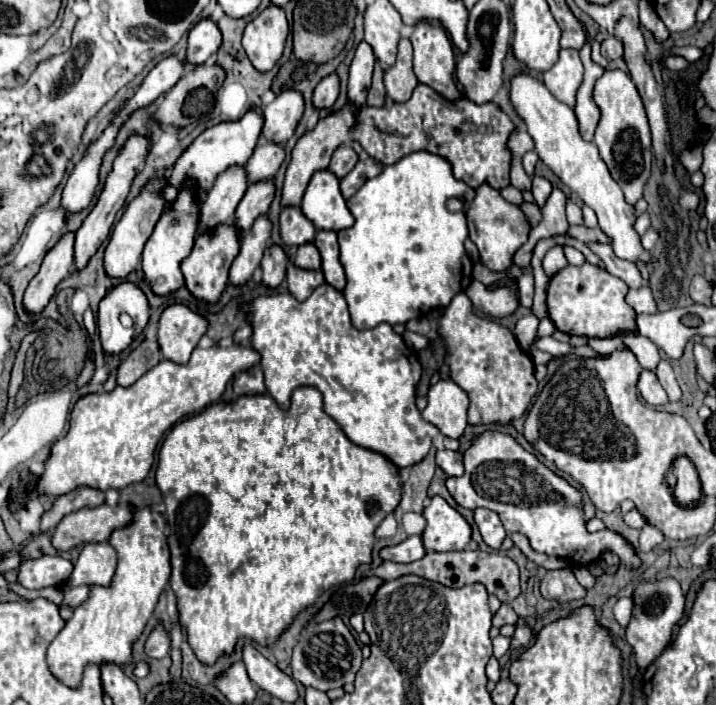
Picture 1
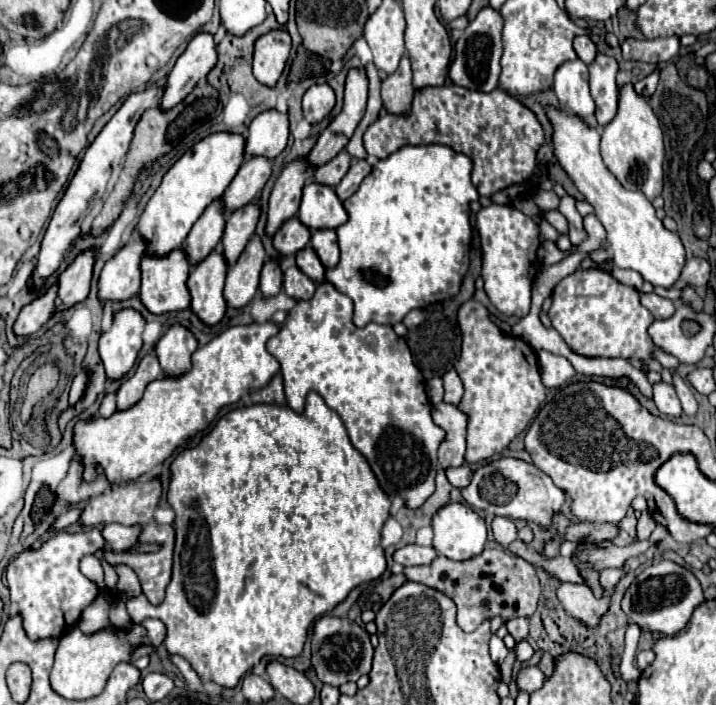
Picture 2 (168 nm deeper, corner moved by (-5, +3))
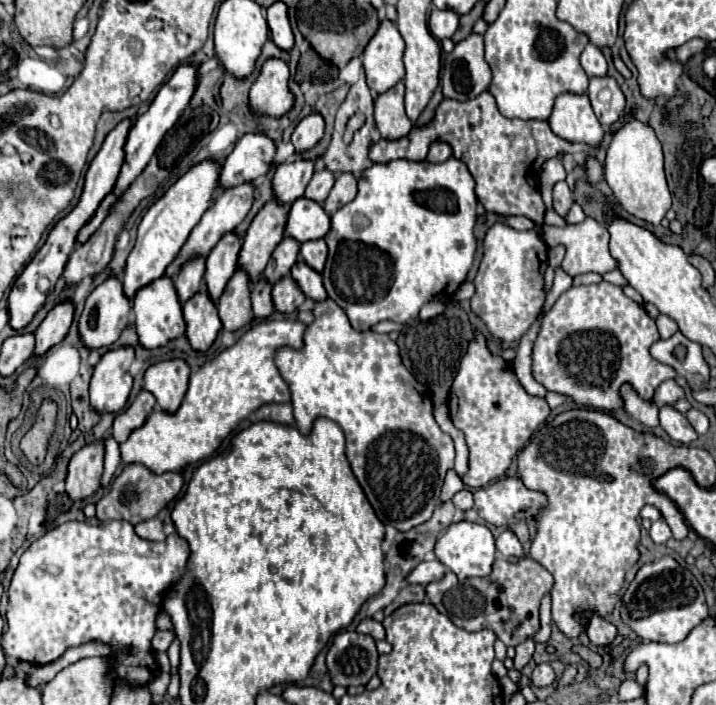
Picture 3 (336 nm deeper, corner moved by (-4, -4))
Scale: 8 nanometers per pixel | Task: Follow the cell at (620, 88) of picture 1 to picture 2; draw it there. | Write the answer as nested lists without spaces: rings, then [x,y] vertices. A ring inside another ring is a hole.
[[[631,83],[619,87],[619,109],[611,123],[603,127],[601,157],[617,181],[631,191],[641,191],[653,201],[663,189],[663,131],[659,121],[643,95],[637,95]]]

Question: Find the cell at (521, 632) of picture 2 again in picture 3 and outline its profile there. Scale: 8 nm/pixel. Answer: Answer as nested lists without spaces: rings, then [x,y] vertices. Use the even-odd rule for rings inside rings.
[[[528,638],[528,640],[524,640],[522,644],[518,644],[518,646],[516,646],[514,668],[516,668],[516,670],[522,670],[522,668],[528,664],[528,660],[532,658],[532,654],[534,654],[534,640],[532,640],[532,638]]]

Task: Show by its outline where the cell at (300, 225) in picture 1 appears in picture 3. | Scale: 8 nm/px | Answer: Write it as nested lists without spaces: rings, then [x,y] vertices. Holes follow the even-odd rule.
[[[284,236],[284,240],[276,246],[272,260],[268,262],[268,266],[264,270],[264,278],[270,284],[276,284],[282,276],[286,276],[290,272],[290,268],[296,264],[298,250],[300,250],[300,244],[294,238]]]

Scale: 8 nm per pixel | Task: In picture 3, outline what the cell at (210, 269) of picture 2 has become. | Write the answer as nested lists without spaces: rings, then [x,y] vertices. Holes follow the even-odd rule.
[[[198,292],[184,304],[184,322],[186,338],[198,352],[206,352],[222,328],[216,304],[208,298],[206,292]]]

